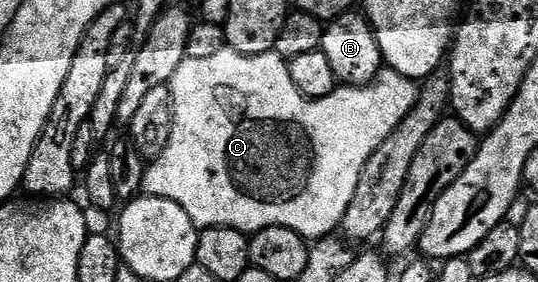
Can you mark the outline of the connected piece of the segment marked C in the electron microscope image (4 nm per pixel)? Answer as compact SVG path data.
M229 47L216 51L216 55L211 55L208 59L187 57L180 63L180 67L176 67L176 75L168 84L174 104L172 135L168 139L168 147L164 147L158 158L146 165L142 193L145 196L156 196L182 205L184 211L191 217L192 223L202 229L224 227L253 235L268 227L288 227L307 239L329 237L341 226L344 211L348 211L348 203L352 203L352 195L356 195L356 183L360 183L360 171L364 171L364 163L372 159L380 143L384 143L388 135L392 135L392 131L396 131L398 124L406 118L408 111L412 111L412 107L418 101L419 91L419 86L411 78L386 67L370 85L338 87L324 99L310 101L304 95L300 95L300 91L296 91L287 58L273 51L250 57Z

